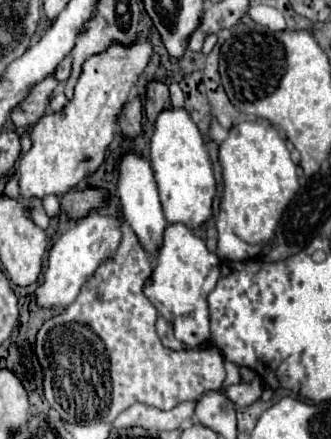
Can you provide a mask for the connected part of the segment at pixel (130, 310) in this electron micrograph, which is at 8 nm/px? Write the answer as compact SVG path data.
M76 185L60 197L64 213L70 221L80 221L92 213L112 215L120 221L122 241L118 249L104 261L98 271L84 283L78 299L66 307L60 315L48 319L36 333L34 353L44 373L44 395L52 409L58 411L68 423L102 423L114 421L132 403L144 403L162 411L176 407L182 401L196 401L204 391L222 391L222 381L226 377L222 355L216 347L194 347L172 351L162 345L156 335L156 307L144 297L142 287L146 277L152 273L152 259L140 245L136 233L124 221L124 215L108 189L92 185Z

